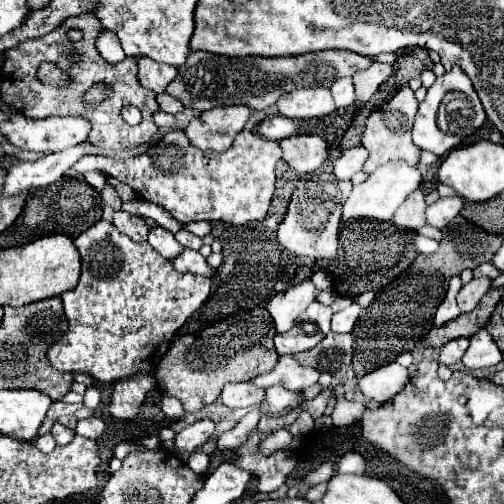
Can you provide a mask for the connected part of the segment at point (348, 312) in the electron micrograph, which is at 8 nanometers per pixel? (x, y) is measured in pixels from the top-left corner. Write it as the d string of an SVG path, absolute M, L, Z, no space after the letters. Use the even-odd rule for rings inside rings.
M351 304L349 308L333 314L333 322L331 322L331 330L337 332L337 334L345 334L345 332L351 332L353 326L355 326L355 320L359 316L361 308L357 304Z

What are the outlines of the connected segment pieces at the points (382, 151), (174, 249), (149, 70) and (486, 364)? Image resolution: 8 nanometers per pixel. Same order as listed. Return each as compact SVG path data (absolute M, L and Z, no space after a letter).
M403 86L391 102L383 104L377 112L373 112L367 118L367 126L361 138L361 144L367 148L369 152L369 160L365 162L363 172L371 174L373 170L377 170L379 166L387 164L387 162L397 162L403 160L409 166L419 166L419 156L421 156L421 148L413 144L411 140L411 128L413 128L413 120L417 114L417 100L413 96L413 90L409 86Z
M153 226L149 230L149 244L167 260L175 258L183 250L183 246L173 238L173 234L169 230L165 230L163 226Z
M139 58L137 60L139 66L139 80L145 88L151 88L155 92L163 92L165 86L175 78L177 68L165 66L165 64L157 64L149 58Z
M479 330L475 336L469 338L471 344L463 356L463 364L469 370L477 370L477 368L491 368L497 366L501 362L501 350L497 348L497 344L493 342L491 334L487 330Z

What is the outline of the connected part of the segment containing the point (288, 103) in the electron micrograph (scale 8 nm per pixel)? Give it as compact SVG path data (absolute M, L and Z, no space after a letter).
M301 88L281 96L277 100L277 110L291 120L309 120L331 114L335 104L329 88Z

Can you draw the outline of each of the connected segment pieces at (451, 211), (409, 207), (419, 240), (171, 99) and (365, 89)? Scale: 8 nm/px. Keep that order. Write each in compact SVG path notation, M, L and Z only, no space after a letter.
M459 196L451 198L439 198L435 204L427 208L427 224L435 228L445 228L461 210L463 200Z
M421 189L416 191L399 206L399 210L393 216L393 222L398 227L404 229L417 230L426 225L425 211L427 204L425 201L426 194Z
M421 235L415 237L414 244L417 252L427 255L436 252L439 247L439 243L436 240Z
M167 92L159 94L159 96L157 96L157 102L159 102L161 110L167 112L167 114L179 114L179 112L183 112L183 108L185 108L179 98L175 98L175 96L167 94Z
M371 64L367 70L361 70L353 76L353 86L355 86L355 102L365 104L377 88L391 76L393 68L391 64Z

